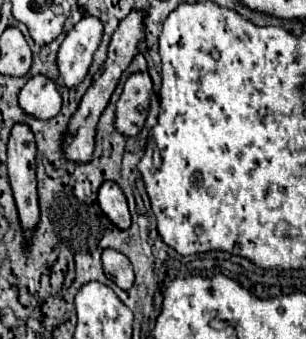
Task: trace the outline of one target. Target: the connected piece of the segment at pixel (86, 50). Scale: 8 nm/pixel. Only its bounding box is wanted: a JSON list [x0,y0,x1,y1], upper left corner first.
[58,17,104,87]

